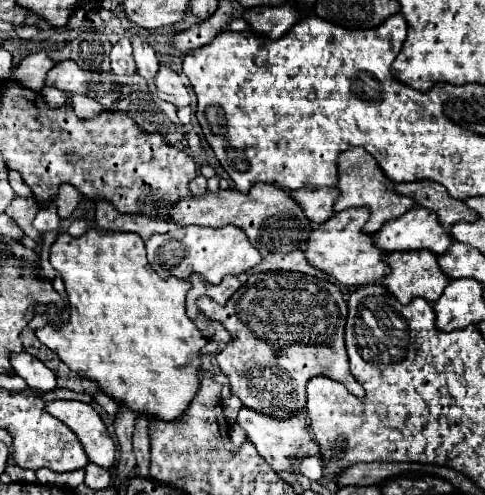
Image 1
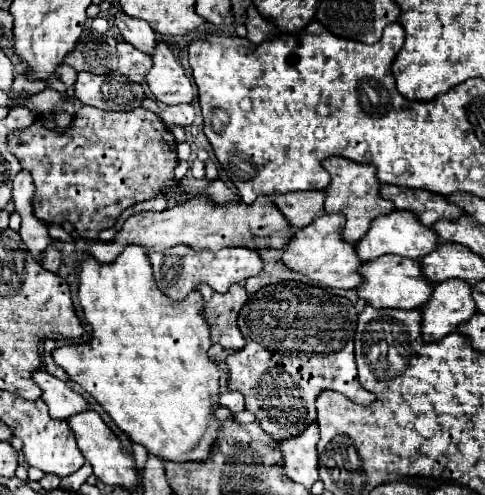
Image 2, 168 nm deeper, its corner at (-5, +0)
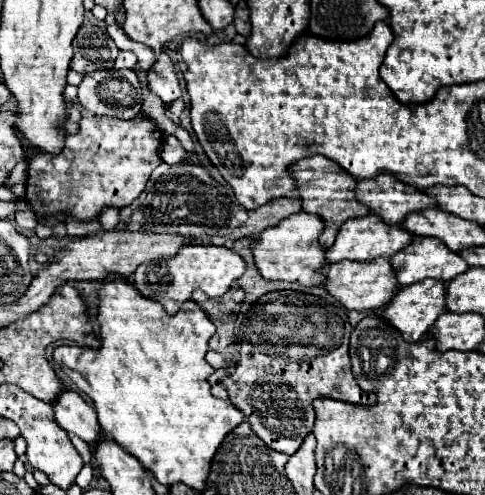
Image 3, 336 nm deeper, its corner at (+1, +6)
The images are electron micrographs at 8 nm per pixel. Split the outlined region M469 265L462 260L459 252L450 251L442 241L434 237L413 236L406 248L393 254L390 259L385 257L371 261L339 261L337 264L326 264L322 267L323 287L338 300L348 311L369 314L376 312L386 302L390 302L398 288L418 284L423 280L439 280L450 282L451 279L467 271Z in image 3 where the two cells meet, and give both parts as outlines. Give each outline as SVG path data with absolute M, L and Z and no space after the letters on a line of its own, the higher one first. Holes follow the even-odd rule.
M413 236L406 248L393 254L389 260L391 270L395 272L395 282L401 288L429 279L447 283L469 269L469 265L462 260L459 252L450 251L442 241L434 237Z
M385 257L371 261L344 260L337 264L326 264L322 267L321 273L324 278L324 289L348 311L354 310L365 314L376 312L386 305L386 302L390 302L400 287L395 282L395 272L391 270L390 260Z

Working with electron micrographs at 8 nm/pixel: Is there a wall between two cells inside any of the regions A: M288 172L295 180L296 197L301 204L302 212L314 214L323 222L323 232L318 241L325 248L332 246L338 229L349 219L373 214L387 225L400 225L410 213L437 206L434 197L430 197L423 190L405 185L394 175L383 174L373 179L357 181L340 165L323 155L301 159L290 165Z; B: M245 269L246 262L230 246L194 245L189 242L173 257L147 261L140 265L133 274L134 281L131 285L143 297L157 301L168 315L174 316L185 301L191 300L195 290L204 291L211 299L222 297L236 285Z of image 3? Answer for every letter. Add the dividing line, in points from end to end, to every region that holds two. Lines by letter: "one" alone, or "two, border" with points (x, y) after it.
A: two, border (357, 181), (353, 188), (354, 196), (370, 213)
B: one

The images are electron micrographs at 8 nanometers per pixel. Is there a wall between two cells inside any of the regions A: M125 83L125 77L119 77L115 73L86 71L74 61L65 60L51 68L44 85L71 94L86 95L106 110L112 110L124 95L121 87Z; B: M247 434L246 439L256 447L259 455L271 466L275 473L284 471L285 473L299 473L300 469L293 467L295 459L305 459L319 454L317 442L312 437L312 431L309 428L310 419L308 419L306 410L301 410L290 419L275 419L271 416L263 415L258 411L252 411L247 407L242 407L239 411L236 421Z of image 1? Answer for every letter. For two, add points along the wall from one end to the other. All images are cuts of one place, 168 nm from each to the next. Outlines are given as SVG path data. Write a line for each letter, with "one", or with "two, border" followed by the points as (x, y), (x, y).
A: one
B: one

